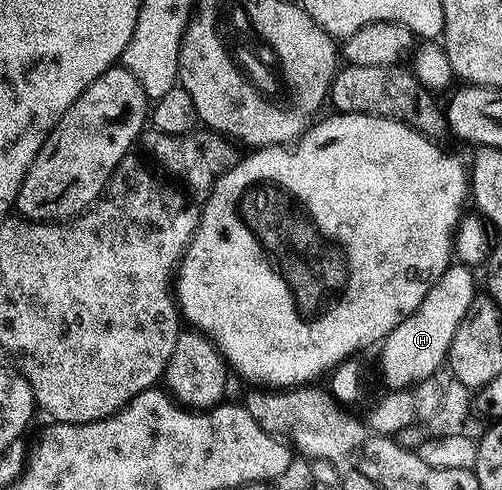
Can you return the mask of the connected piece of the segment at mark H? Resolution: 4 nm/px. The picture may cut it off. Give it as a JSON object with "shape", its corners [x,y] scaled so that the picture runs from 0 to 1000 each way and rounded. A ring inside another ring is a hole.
{"shape":[[[896,539],[861,594],[853,594],[845,618],[837,618],[837,627],[829,627],[829,635],[807,647],[759,698],[761,765],[783,796],[811,794],[841,778],[855,778],[878,745],[882,751],[890,743],[900,692],[956,598],[956,582],[944,576],[942,553],[934,539]]]}

